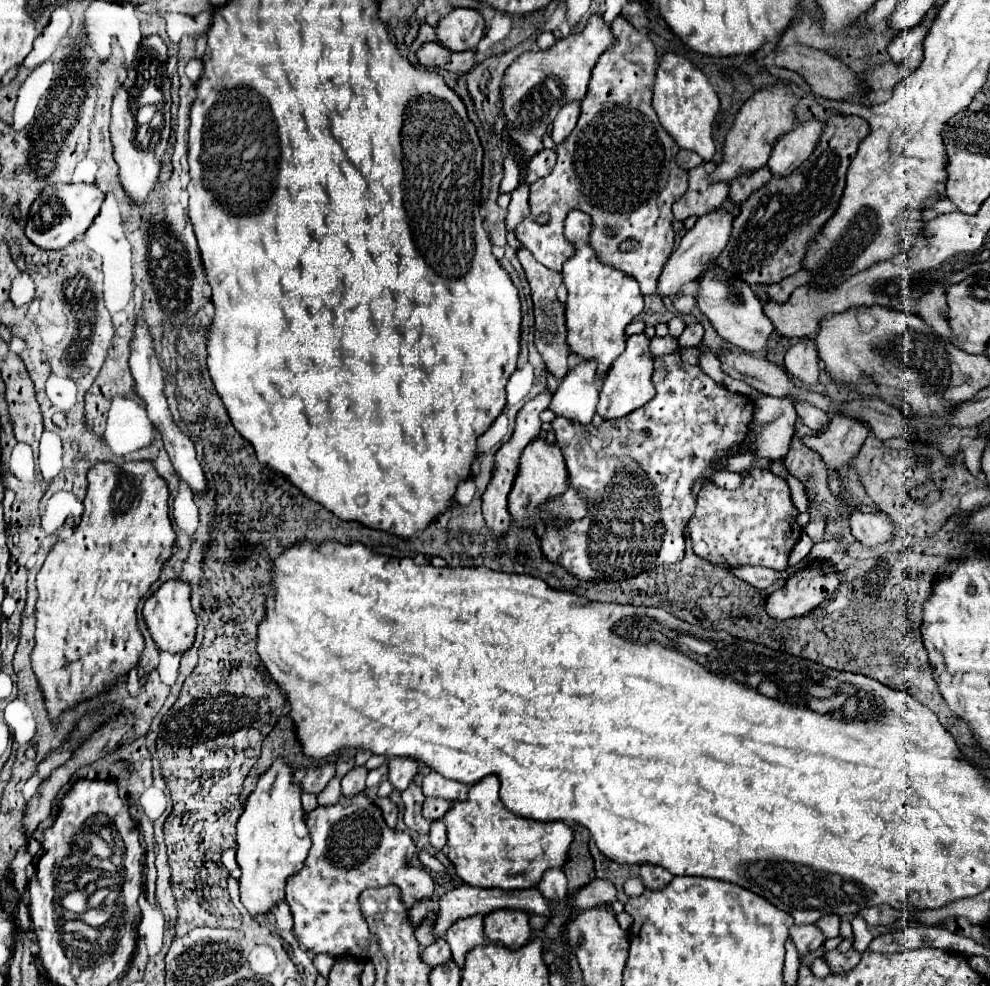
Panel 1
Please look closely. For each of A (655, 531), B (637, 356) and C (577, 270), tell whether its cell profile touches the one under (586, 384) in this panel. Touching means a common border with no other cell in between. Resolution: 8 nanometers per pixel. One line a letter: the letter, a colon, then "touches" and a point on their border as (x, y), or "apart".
A: touches (572, 420)
B: touches (598, 396)
C: touches (595, 366)

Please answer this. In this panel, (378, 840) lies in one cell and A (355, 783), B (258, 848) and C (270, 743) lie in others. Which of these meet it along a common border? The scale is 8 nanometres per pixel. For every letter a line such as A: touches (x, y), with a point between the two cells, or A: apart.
A: touches (352, 795)
B: touches (305, 858)
C: apart

